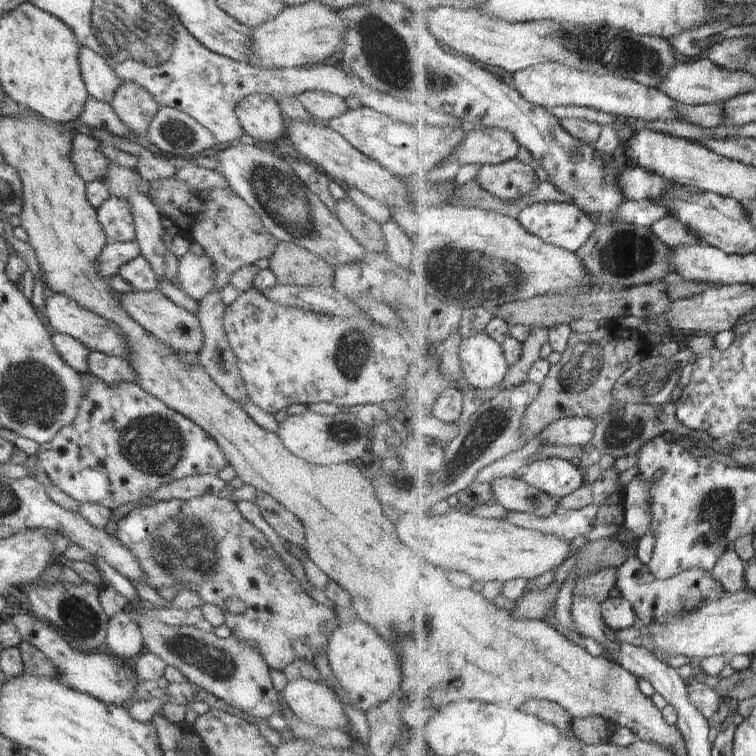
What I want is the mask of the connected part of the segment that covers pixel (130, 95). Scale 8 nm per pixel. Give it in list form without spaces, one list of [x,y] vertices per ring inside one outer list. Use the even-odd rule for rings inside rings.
[[[121,81],[109,105],[120,120],[130,127],[134,138],[142,142],[145,141],[150,122],[161,107],[151,92],[128,81]]]

